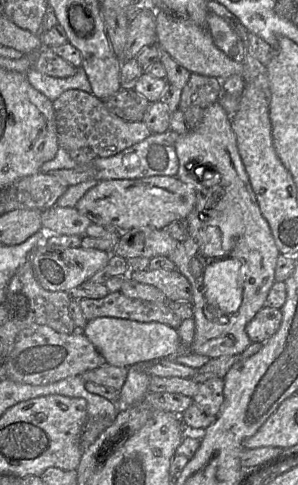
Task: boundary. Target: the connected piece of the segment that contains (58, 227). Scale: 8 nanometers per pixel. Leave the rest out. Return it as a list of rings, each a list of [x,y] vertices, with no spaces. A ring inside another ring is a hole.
[[[53,207],[44,210],[41,216],[42,233],[45,239],[61,235],[85,236],[91,221],[80,214],[76,207]]]

